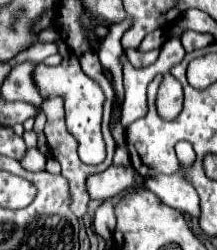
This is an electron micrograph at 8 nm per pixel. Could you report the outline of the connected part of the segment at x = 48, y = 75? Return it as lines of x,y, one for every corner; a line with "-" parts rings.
74,55
64,57
62,63
56,67
46,67
46,65
38,63
34,69
34,79
36,79
36,87
40,89
40,95
44,99
50,99
56,95
64,97
64,101
66,101
66,125
68,125
68,131
78,141
78,155
80,155
82,163
100,165
106,157
104,139
100,133
102,109
104,109
104,91
100,89
100,85
80,69
80,63

